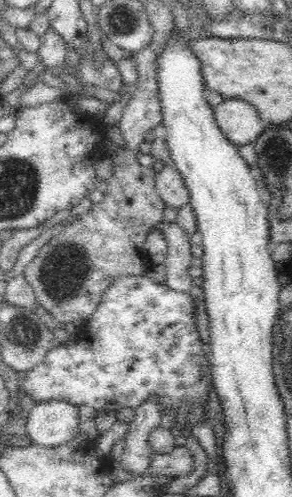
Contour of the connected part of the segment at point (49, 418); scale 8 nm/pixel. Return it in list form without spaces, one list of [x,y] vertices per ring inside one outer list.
[[[65,401],[38,402],[26,417],[25,433],[33,444],[57,447],[69,443],[79,431],[79,408]]]

